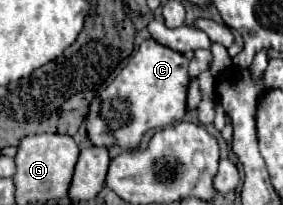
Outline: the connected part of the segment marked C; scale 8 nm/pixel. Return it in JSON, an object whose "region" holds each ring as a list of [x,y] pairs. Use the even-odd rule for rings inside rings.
{"region":[[[147,38],[119,76],[91,100],[85,116],[89,140],[95,146],[119,146],[125,150],[135,150],[139,148],[145,132],[183,120],[187,112],[185,96],[189,86],[187,68],[189,60],[181,52]]]}

